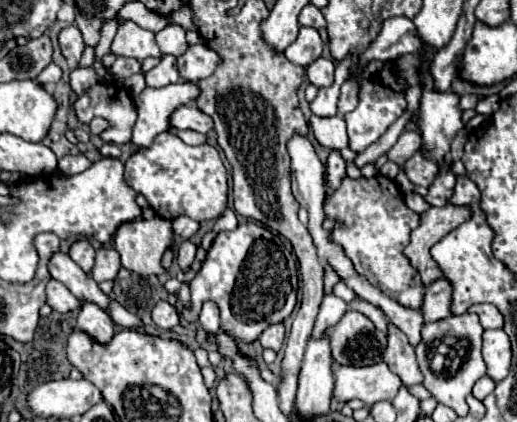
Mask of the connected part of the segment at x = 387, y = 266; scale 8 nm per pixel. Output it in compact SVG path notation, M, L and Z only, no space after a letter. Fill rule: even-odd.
M374 175L370 179L346 177L340 189L326 199L324 211L330 219L346 219L346 227L332 231L332 235L334 241L344 247L354 267L398 303L420 309L426 287L418 283L418 275L414 275L414 269L402 255L404 245L410 241L410 231L418 227L418 215L406 207L396 183L384 175Z

